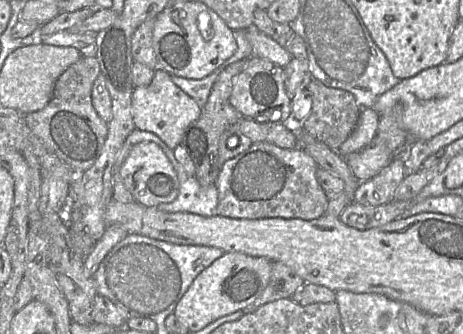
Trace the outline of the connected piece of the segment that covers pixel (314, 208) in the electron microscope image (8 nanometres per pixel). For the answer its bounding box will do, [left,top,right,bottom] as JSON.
[215,142,329,219]

